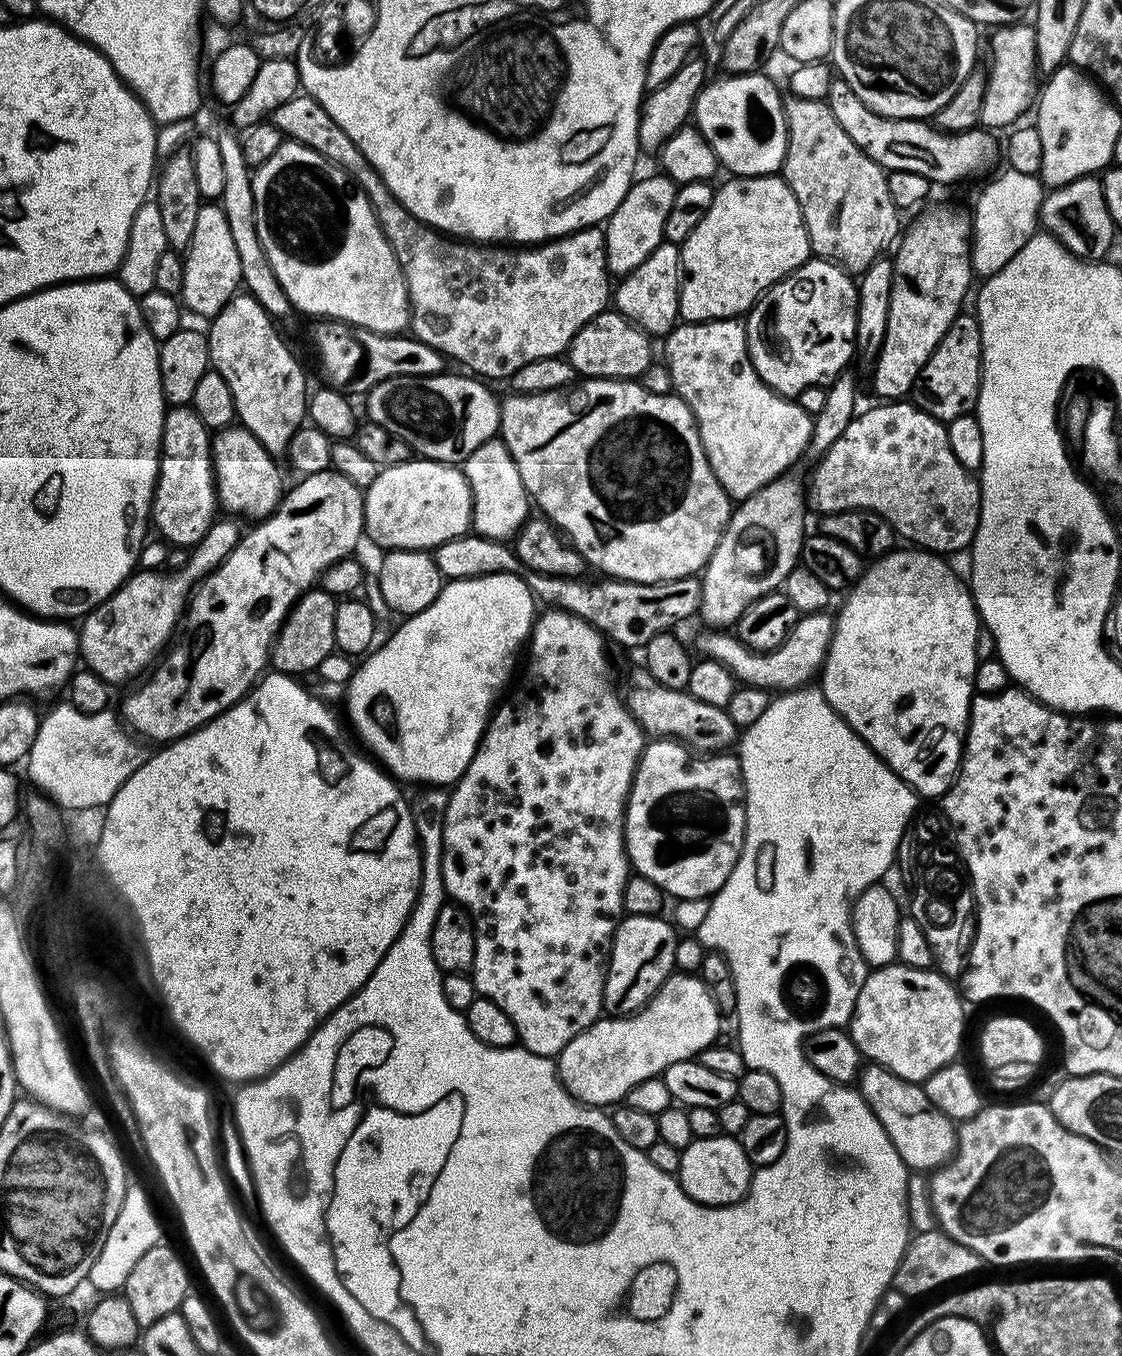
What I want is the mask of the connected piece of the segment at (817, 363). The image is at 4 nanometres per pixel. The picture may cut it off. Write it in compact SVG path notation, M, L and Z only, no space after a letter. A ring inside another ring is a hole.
M810 258L800 268L795 268L789 276L784 277L784 288L773 284L771 288L776 291L776 300L780 300L780 312L776 312L776 340L780 340L780 360L776 360L776 364L772 364L772 368L760 368L757 374L763 378L766 383L772 387L780 396L789 398L799 397L799 392L804 392L807 388L827 389L833 382L840 377L845 371L844 368L848 363L853 363L856 355L856 289L857 281L839 264L835 264L832 260L821 260L819 258Z

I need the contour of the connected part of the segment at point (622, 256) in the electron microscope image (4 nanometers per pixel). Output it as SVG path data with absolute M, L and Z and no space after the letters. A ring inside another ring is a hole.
M644 176L630 186L626 198L618 202L618 210L608 217L603 225L604 245L606 246L606 262L608 271L613 277L623 278L642 266L659 244L665 243L664 227L666 214L670 214L670 206L674 206L677 183L668 176Z

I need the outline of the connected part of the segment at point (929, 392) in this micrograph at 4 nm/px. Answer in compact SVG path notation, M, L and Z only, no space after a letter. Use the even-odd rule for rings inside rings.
M961 314L957 316L952 329L944 335L942 342L938 342L938 346L934 350L934 354L930 354L926 366L922 366L916 384L910 393L911 403L941 422L975 413L980 393L981 366L980 324L975 315Z

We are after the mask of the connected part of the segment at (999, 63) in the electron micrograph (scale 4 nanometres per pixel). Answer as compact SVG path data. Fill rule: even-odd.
M1013 22L995 29L992 36L992 69L987 69L986 98L982 98L980 124L985 129L1007 129L1021 119L1024 111L1034 104L1032 79L1038 76L1036 67L1036 30L1031 23Z

